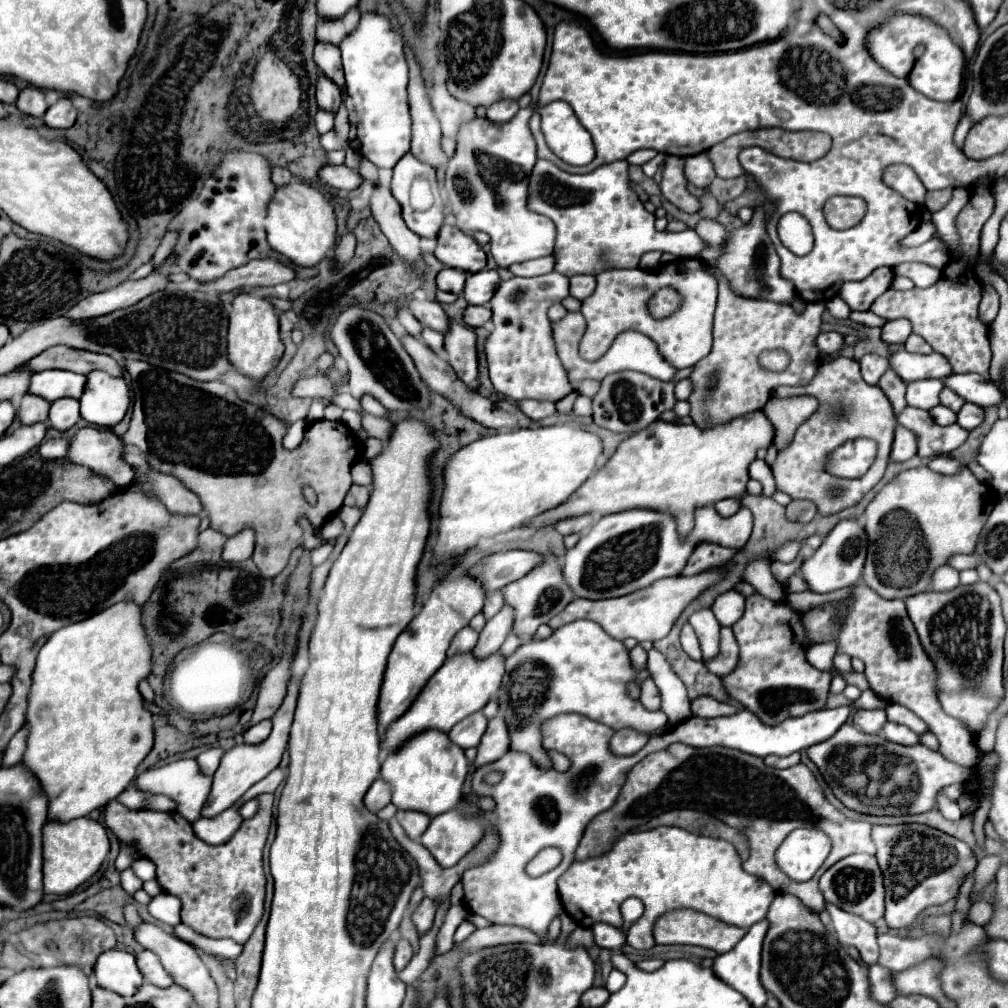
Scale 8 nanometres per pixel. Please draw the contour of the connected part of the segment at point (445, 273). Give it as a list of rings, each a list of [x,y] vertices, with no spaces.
[[[444,268],[436,276],[436,284],[438,284],[438,290],[460,294],[466,278],[468,278],[466,272],[460,272],[460,270],[454,270],[454,268]]]

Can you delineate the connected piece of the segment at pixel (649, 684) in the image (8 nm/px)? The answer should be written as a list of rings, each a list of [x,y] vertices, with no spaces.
[[[646,678],[644,682],[640,682],[640,702],[650,708],[650,710],[658,710],[660,708],[660,696],[658,696],[658,688],[656,684]]]

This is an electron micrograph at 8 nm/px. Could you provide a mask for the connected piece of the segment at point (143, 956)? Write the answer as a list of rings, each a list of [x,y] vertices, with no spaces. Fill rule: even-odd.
[[[148,950],[140,952],[136,956],[136,964],[138,964],[138,968],[140,968],[140,972],[142,972],[142,976],[144,976],[146,982],[150,982],[154,986],[160,986],[160,988],[174,984],[172,978],[164,972],[160,960],[152,952],[148,952]]]

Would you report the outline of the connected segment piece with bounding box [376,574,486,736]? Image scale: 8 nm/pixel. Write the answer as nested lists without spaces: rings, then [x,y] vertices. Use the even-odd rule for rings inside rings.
[[[460,574],[458,578],[450,582],[442,582],[434,586],[422,612],[398,636],[388,656],[388,666],[384,672],[380,698],[378,698],[378,710],[376,710],[376,720],[378,720],[378,728],[382,736],[388,724],[404,716],[404,712],[408,712],[412,702],[418,698],[418,692],[422,692],[422,688],[426,686],[426,680],[444,664],[450,640],[460,628],[468,626],[468,622],[472,620],[472,616],[476,616],[476,612],[482,610],[484,598],[486,598],[486,592],[480,588],[476,580],[468,578],[466,574]]]

